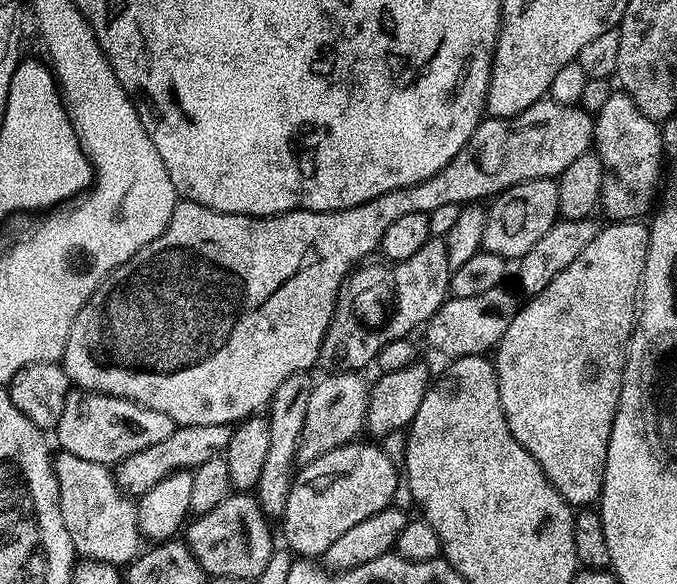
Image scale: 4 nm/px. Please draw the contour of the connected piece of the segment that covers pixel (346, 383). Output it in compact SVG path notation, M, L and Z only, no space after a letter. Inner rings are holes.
M339 370L329 371L329 376L317 379L312 385L310 403L306 409L306 423L302 426L302 438L298 438L296 447L296 463L303 466L322 458L322 454L330 454L330 450L338 450L343 444L353 443L359 432L363 433L366 428L366 410L368 409L369 381L364 381L359 371L342 372Z

